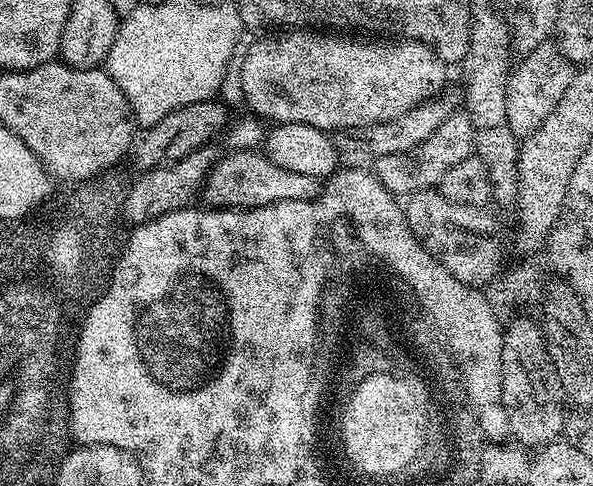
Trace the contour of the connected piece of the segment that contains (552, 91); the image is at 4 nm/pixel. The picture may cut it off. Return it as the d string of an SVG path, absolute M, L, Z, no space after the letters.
M551 40L522 55L520 62L523 63L520 66L518 63L507 75L505 116L515 137L522 140L537 132L537 128L541 128L541 124L545 124L545 119L553 113L553 108L557 108L557 100L565 96L565 88L569 88L571 83L573 64Z

